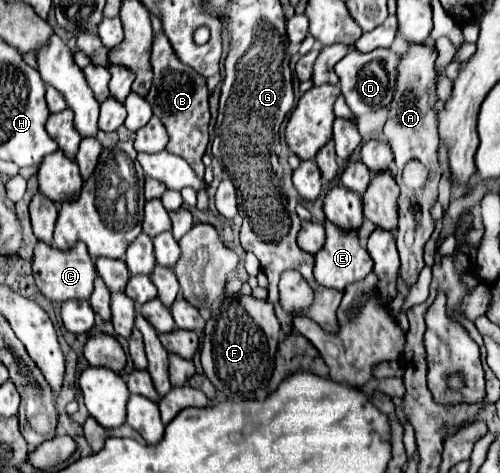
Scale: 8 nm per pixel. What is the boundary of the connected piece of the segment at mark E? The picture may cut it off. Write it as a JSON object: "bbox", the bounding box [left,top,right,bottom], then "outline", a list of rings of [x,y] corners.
{"bbox":[314,221,372,289],"outline":[[[326,221],[326,243],[324,247],[314,255],[316,263],[314,263],[314,277],[320,285],[324,287],[332,287],[332,289],[344,289],[346,285],[364,279],[364,275],[368,275],[368,271],[372,271],[372,257],[368,255],[368,251],[358,243],[358,235],[356,231],[342,231],[338,225]]]}

